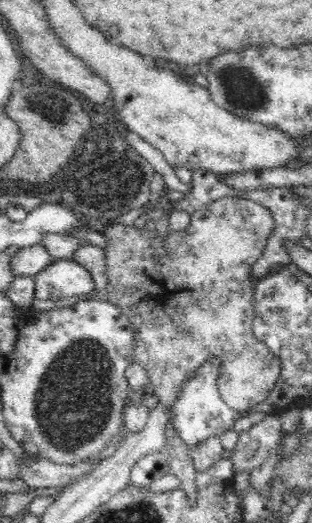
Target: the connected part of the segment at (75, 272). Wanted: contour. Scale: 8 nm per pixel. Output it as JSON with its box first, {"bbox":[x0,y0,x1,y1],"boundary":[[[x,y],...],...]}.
{"bbox":[34,259,96,300],"boundary":[[[74,259],[54,260],[34,276],[34,298],[39,300],[83,296],[96,290],[91,273]]]}

